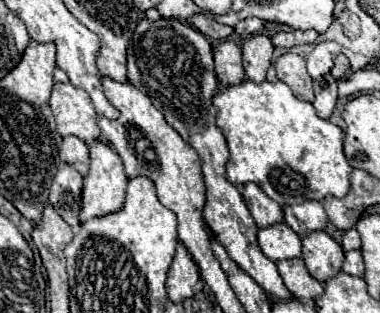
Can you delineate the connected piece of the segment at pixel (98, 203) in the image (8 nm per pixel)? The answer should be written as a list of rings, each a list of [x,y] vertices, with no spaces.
[[[94,140],[90,144],[90,172],[84,178],[84,188],[82,188],[80,222],[122,210],[124,198],[126,198],[126,184],[128,184],[128,176],[124,172],[124,166],[122,166],[122,160],[118,158],[118,154],[108,144]]]

